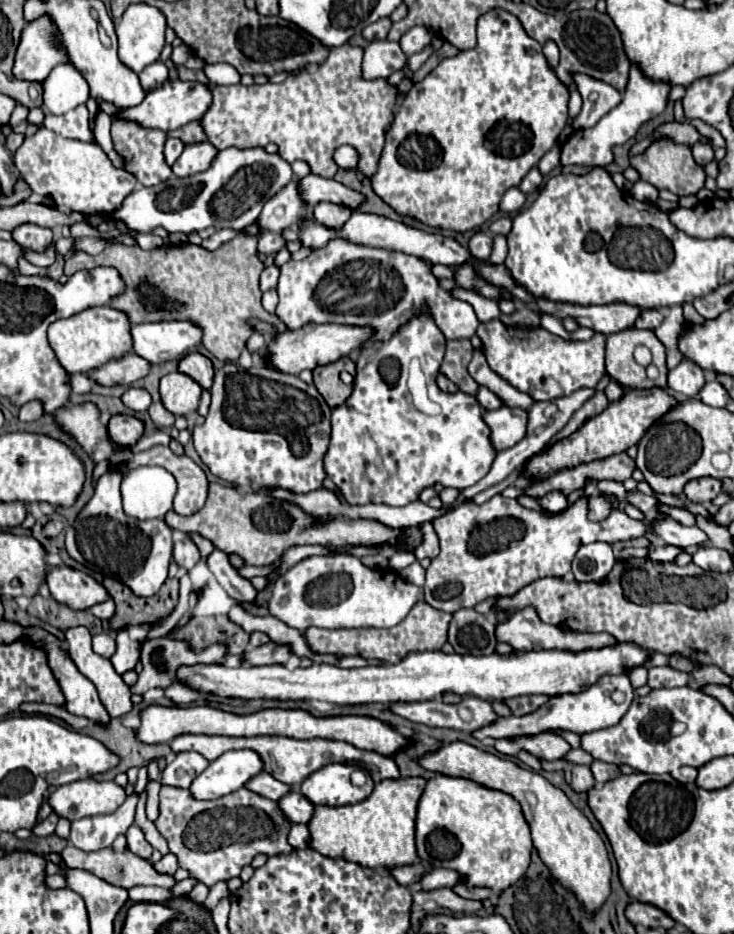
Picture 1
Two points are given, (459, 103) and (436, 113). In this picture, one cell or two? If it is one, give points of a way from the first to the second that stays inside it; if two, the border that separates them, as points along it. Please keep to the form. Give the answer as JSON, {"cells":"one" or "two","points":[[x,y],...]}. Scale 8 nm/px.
{"cells":"one","points":[[448,107]]}

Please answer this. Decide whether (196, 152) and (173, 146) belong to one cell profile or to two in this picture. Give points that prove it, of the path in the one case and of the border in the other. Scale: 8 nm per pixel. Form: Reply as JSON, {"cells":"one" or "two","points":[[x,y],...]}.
{"cells":"two","points":[[170,167],[173,166],[173,163],[175,163],[175,161],[177,161],[177,159],[181,156],[181,153],[185,148],[185,144]]}

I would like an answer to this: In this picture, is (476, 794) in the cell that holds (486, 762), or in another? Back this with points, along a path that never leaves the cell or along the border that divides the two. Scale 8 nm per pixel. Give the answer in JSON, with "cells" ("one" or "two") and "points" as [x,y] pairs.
{"cells":"two","points":[[437,774],[464,777],[465,779],[485,785],[489,789],[498,789],[512,795],[523,808],[525,819],[529,823],[535,849]]}

